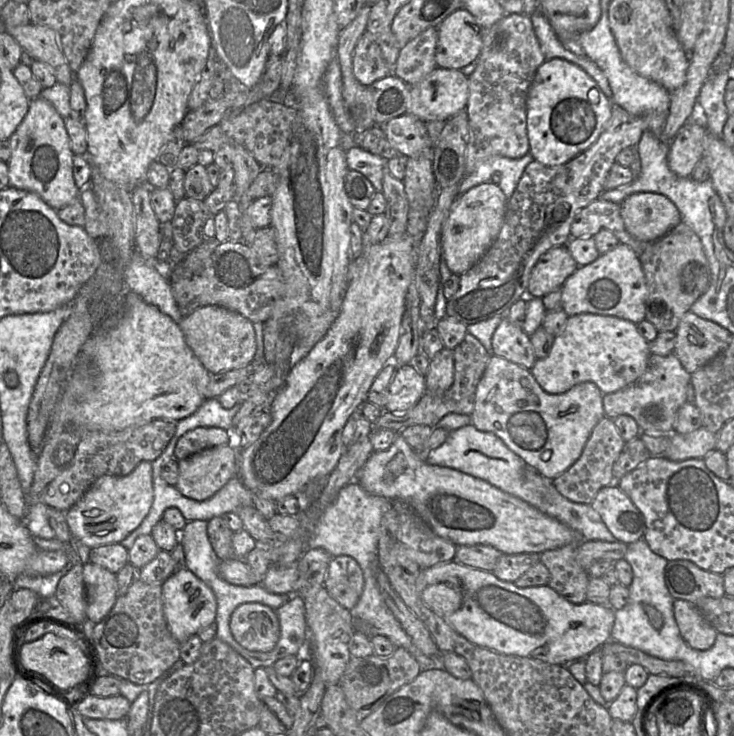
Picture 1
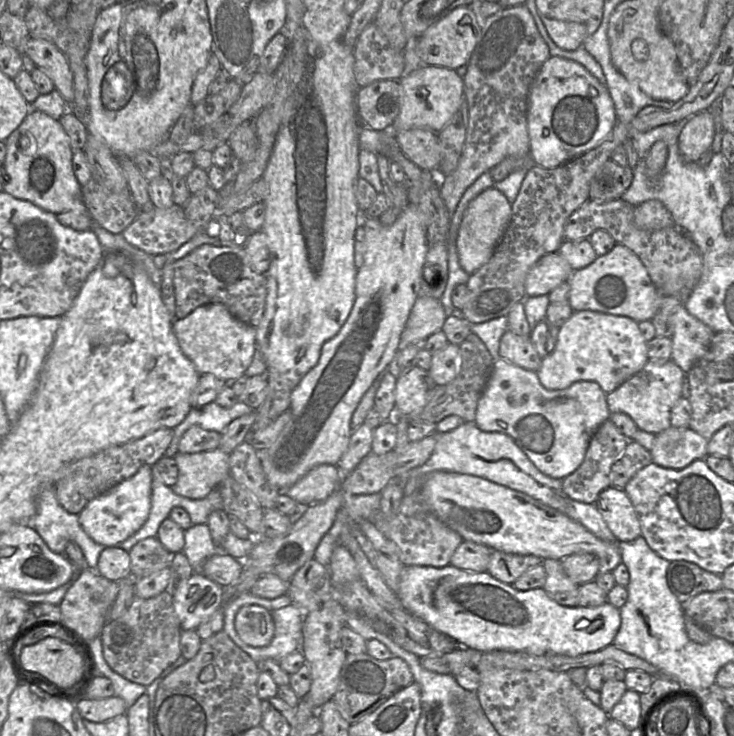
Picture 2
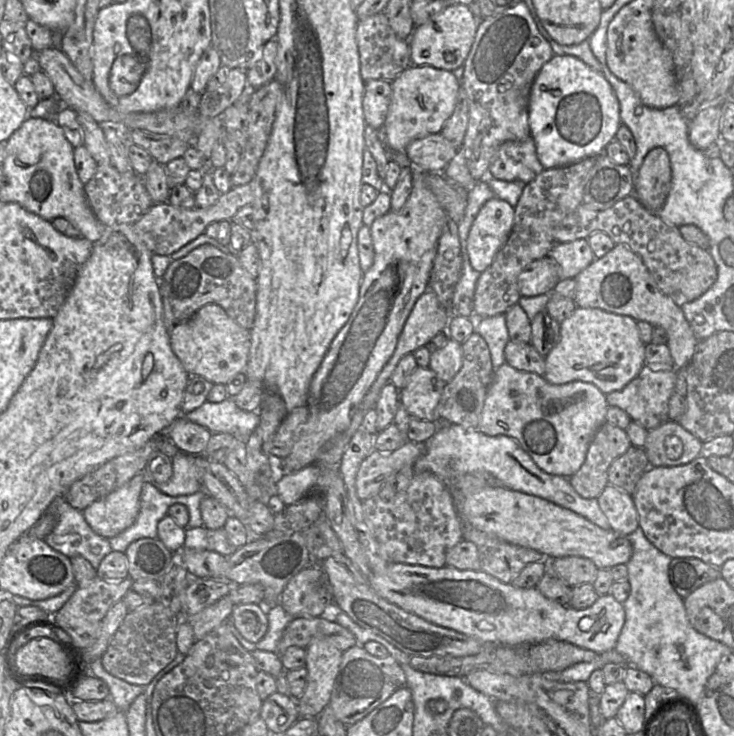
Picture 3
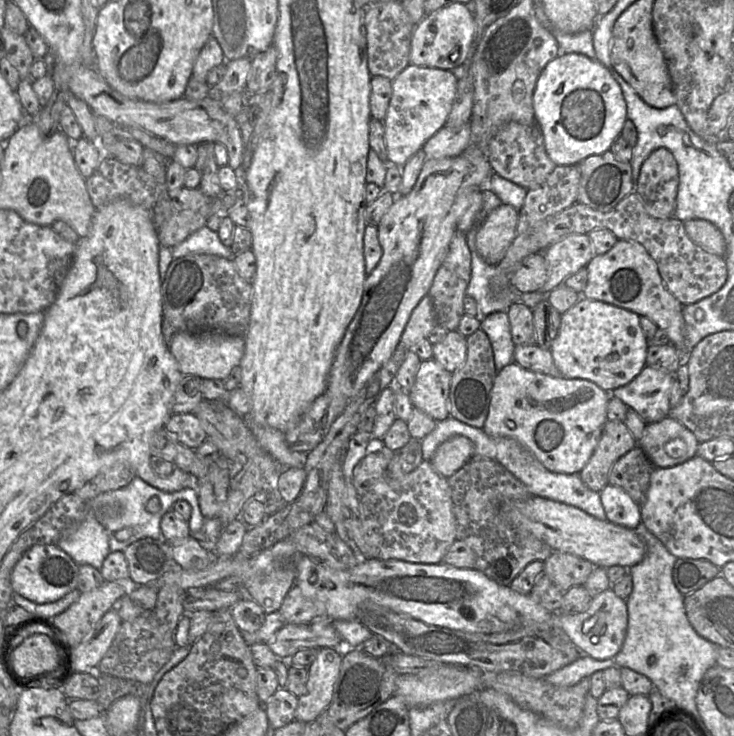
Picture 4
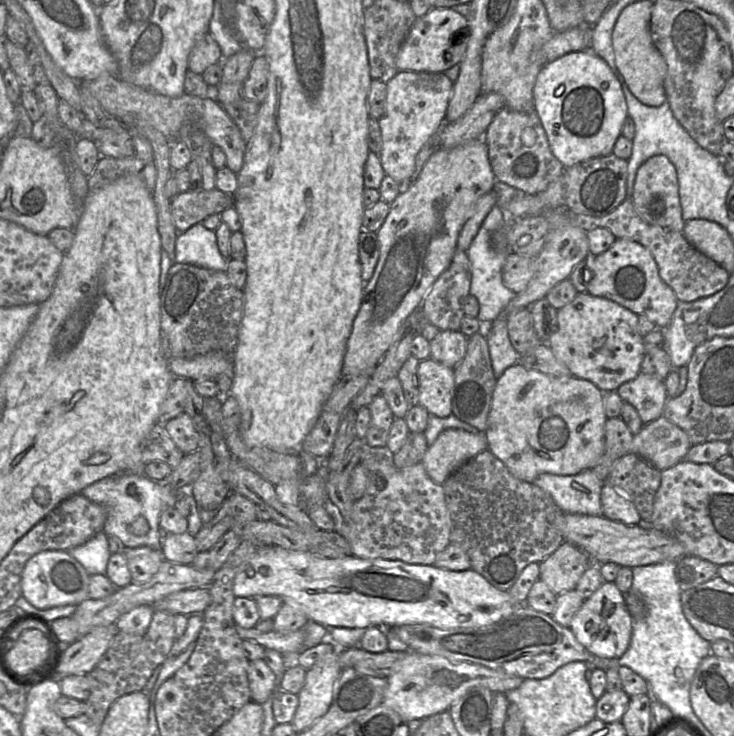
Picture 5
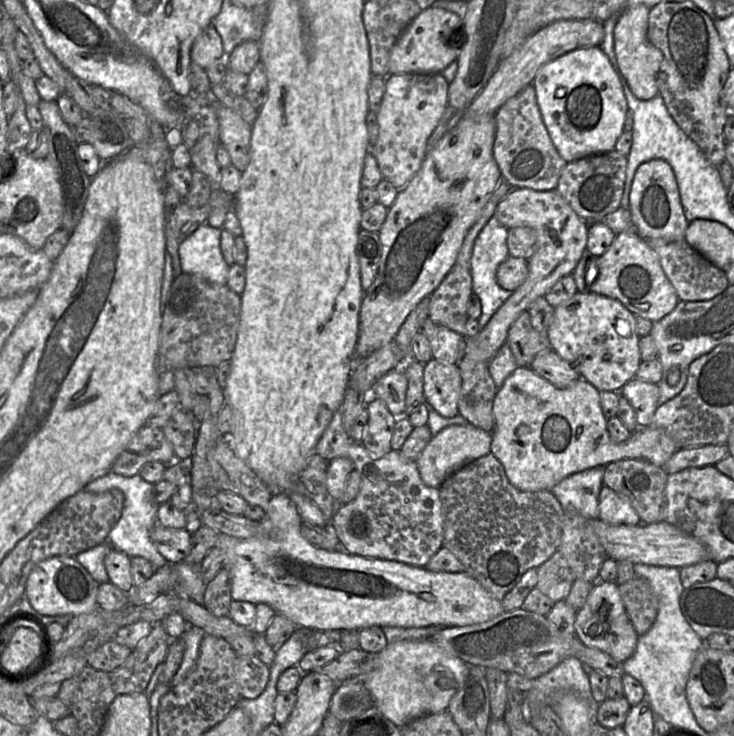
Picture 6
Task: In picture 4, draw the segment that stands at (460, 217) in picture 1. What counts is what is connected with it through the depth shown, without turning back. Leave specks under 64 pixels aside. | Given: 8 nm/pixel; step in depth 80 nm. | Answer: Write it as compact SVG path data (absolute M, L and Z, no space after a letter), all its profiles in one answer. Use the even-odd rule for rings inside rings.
M501 204L492 210L476 234L476 250L489 265L497 265L506 255L516 236L518 211Z

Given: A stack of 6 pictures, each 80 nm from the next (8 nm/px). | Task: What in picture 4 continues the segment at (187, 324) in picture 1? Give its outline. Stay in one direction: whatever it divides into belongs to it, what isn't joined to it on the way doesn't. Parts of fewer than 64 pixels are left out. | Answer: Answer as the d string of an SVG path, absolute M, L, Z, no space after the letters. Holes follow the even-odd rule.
M176 332L168 342L168 348L178 363L182 374L192 374L202 379L225 379L238 367L245 350L244 336L231 336L219 332Z

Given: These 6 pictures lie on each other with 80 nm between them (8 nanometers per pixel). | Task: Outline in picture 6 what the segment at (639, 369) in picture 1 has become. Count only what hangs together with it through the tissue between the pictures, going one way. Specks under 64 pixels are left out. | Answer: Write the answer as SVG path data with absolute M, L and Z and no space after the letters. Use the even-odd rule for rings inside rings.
M577 292L554 309L554 318L547 331L551 348L568 362L581 378L591 383L600 392L620 392L623 386L636 376L641 357L639 334L636 331L636 316L619 300L594 292Z

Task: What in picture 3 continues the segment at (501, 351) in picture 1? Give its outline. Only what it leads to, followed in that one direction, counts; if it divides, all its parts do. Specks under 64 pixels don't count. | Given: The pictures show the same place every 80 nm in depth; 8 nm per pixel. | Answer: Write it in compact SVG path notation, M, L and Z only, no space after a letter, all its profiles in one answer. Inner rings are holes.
M510 340L504 349L505 362L520 371L545 374L545 357L531 343Z

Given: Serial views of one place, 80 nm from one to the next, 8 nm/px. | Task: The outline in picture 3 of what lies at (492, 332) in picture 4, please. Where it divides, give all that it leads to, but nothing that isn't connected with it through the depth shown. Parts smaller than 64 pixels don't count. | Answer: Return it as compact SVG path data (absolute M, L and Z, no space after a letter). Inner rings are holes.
M505 314L476 319L475 332L487 342L492 365L496 370L505 363L504 349L510 341Z

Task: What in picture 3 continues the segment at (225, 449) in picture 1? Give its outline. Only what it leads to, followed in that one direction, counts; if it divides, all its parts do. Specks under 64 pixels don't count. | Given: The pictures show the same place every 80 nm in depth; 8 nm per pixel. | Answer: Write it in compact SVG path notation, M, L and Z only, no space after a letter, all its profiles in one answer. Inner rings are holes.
M177 453L172 458L173 473L167 482L156 483L145 471L147 481L151 481L160 491L169 496L190 495L203 491L195 456L197 455Z

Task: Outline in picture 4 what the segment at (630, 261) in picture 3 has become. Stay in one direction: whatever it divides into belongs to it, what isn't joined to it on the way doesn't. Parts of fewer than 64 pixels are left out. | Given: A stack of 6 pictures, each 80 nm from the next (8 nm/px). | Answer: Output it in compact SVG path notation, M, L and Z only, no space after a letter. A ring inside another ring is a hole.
M618 240L607 253L594 256L586 269L588 281L582 293L583 297L602 301L649 318L658 328L667 332L669 344L682 354L682 361L689 355L689 352L685 351L683 305L666 289L655 261L642 245Z

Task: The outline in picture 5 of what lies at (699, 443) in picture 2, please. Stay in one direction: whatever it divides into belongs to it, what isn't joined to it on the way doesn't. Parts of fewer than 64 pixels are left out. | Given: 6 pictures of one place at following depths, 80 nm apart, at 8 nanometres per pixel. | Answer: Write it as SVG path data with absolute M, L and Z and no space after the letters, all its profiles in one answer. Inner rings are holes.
M664 416L643 425L640 431L634 435L631 453L635 453L648 461L660 471L674 466L682 461L692 444L687 433Z

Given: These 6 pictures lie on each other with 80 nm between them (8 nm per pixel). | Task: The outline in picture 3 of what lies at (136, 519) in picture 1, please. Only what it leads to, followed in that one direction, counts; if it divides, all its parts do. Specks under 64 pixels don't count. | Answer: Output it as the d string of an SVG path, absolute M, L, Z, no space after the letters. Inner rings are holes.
M144 471L91 503L83 510L86 522L97 534L107 539L129 528L140 511L140 494L145 481Z

